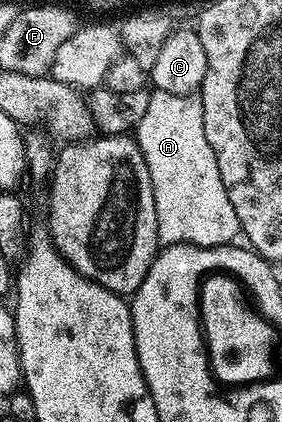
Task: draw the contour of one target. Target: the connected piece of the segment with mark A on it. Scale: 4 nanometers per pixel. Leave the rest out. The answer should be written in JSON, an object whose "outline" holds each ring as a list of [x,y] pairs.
{"outline":[[[152,89],[149,109],[141,116],[141,124],[135,126],[133,137],[149,168],[157,208],[157,236],[163,246],[225,246],[240,237],[237,212],[233,212],[229,192],[221,180],[217,156],[205,140],[202,97]]]}

